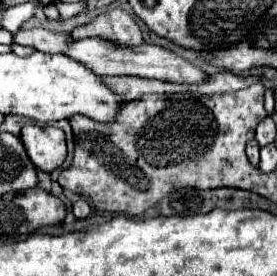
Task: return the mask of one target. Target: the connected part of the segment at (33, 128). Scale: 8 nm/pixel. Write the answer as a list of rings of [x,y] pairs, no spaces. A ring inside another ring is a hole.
[[[25,125],[21,131],[21,141],[27,149],[29,159],[39,171],[51,173],[61,167],[67,157],[65,133],[53,125]]]

